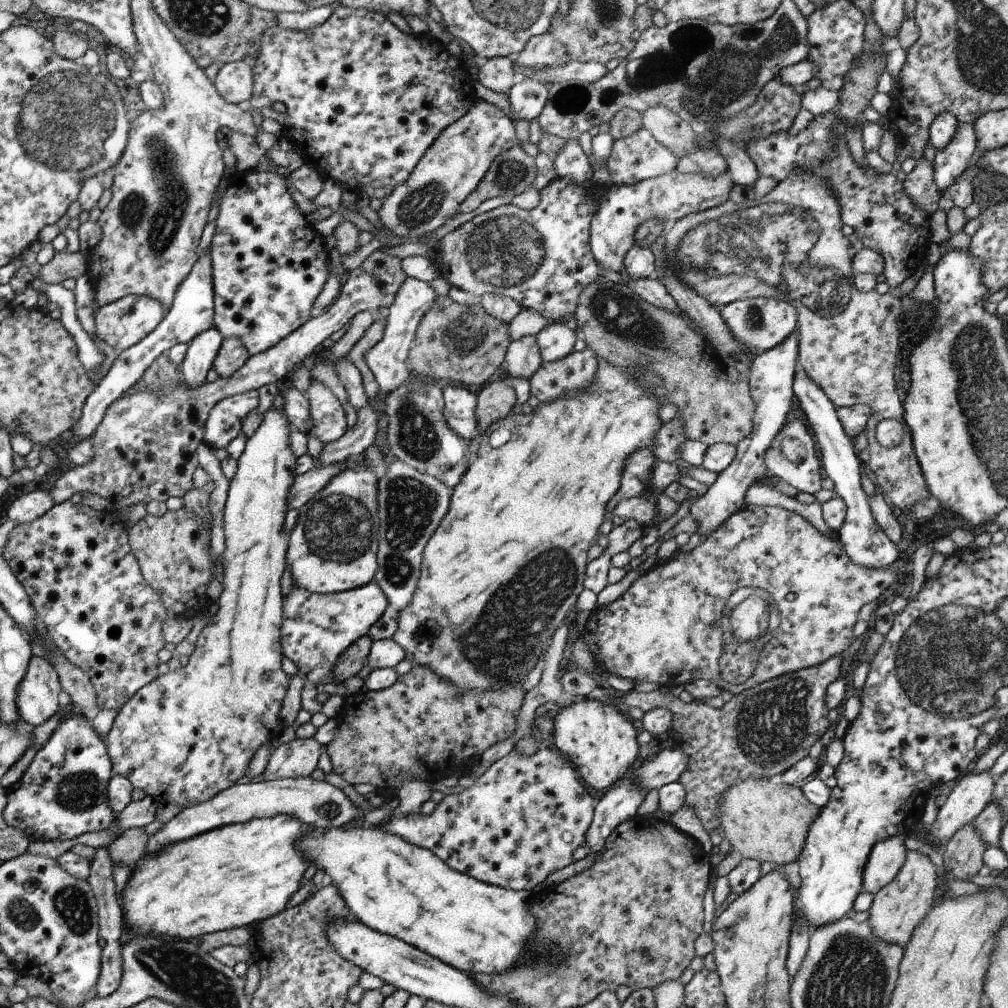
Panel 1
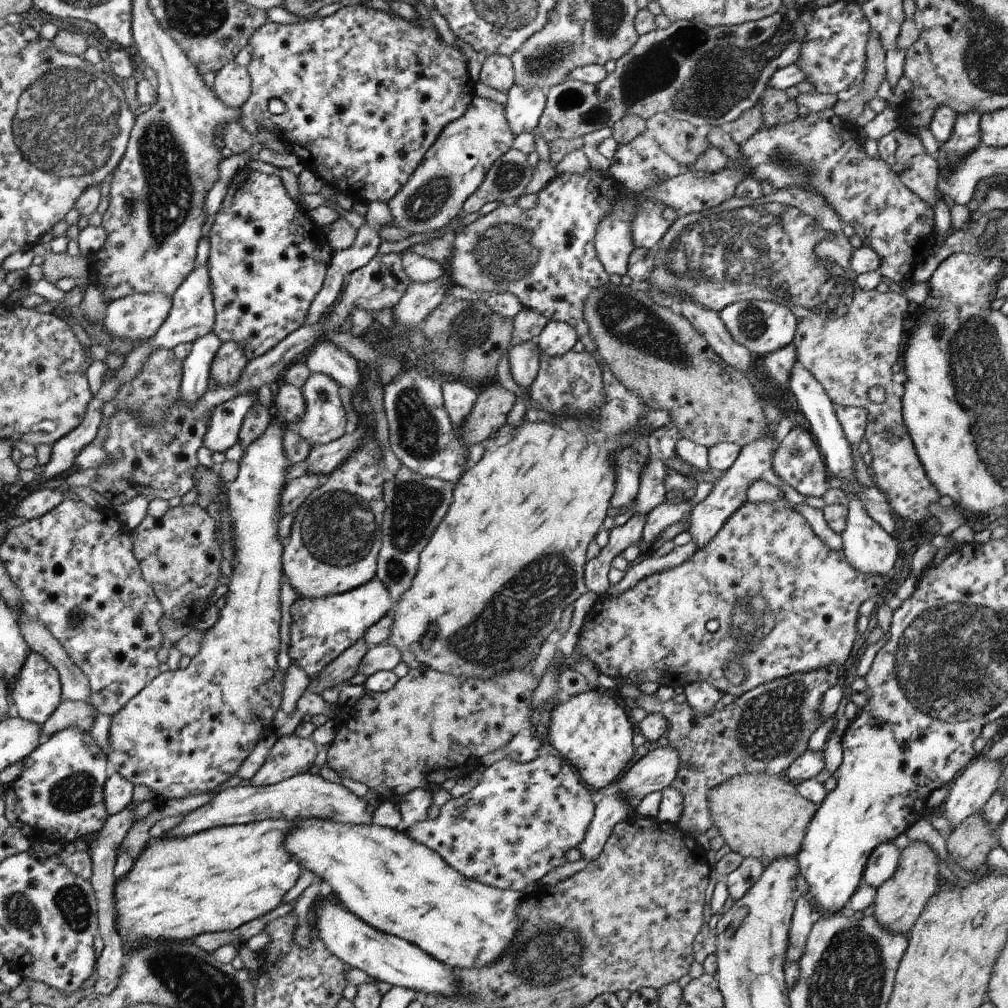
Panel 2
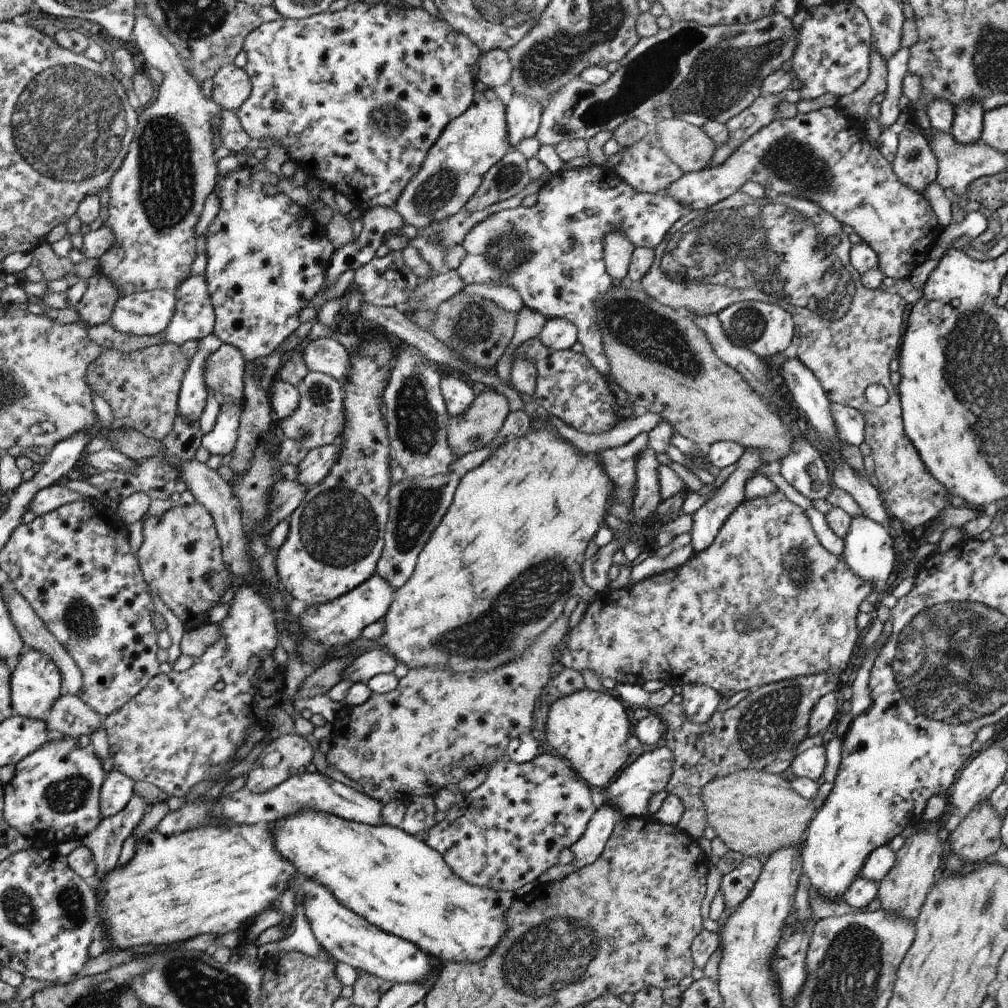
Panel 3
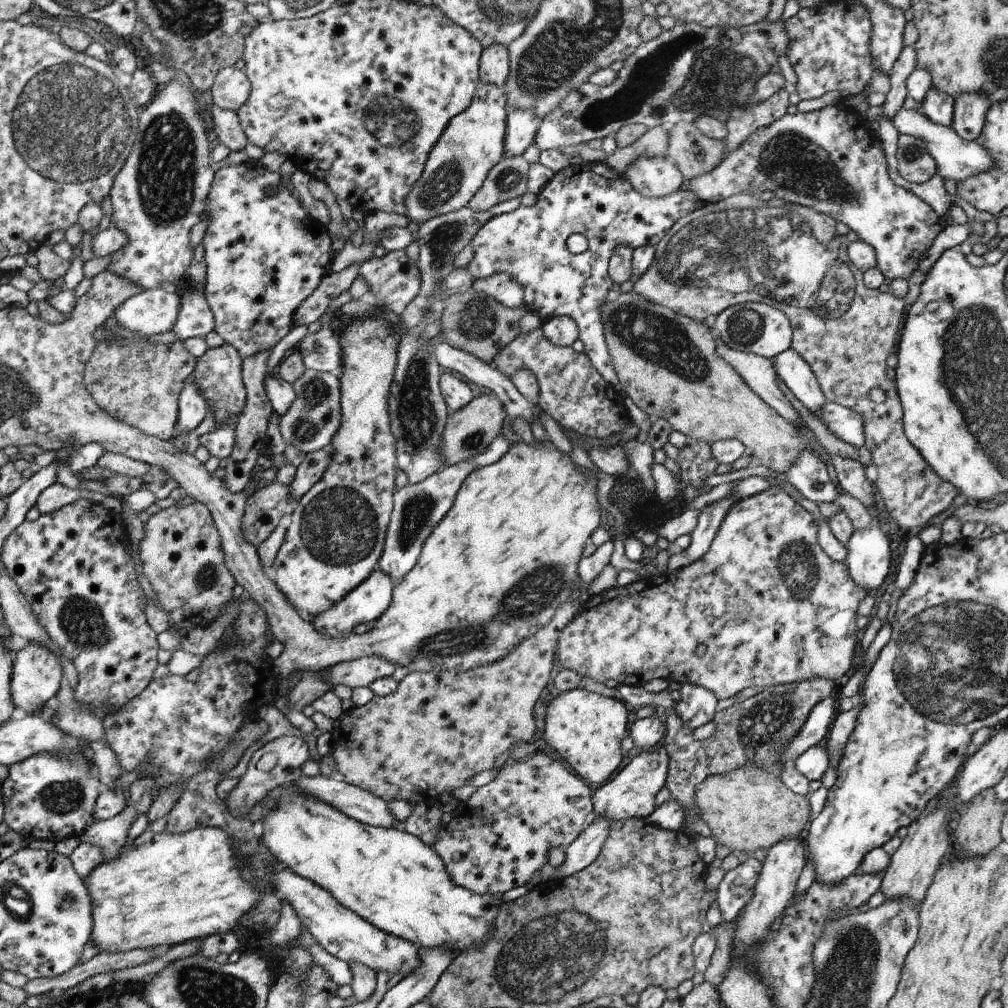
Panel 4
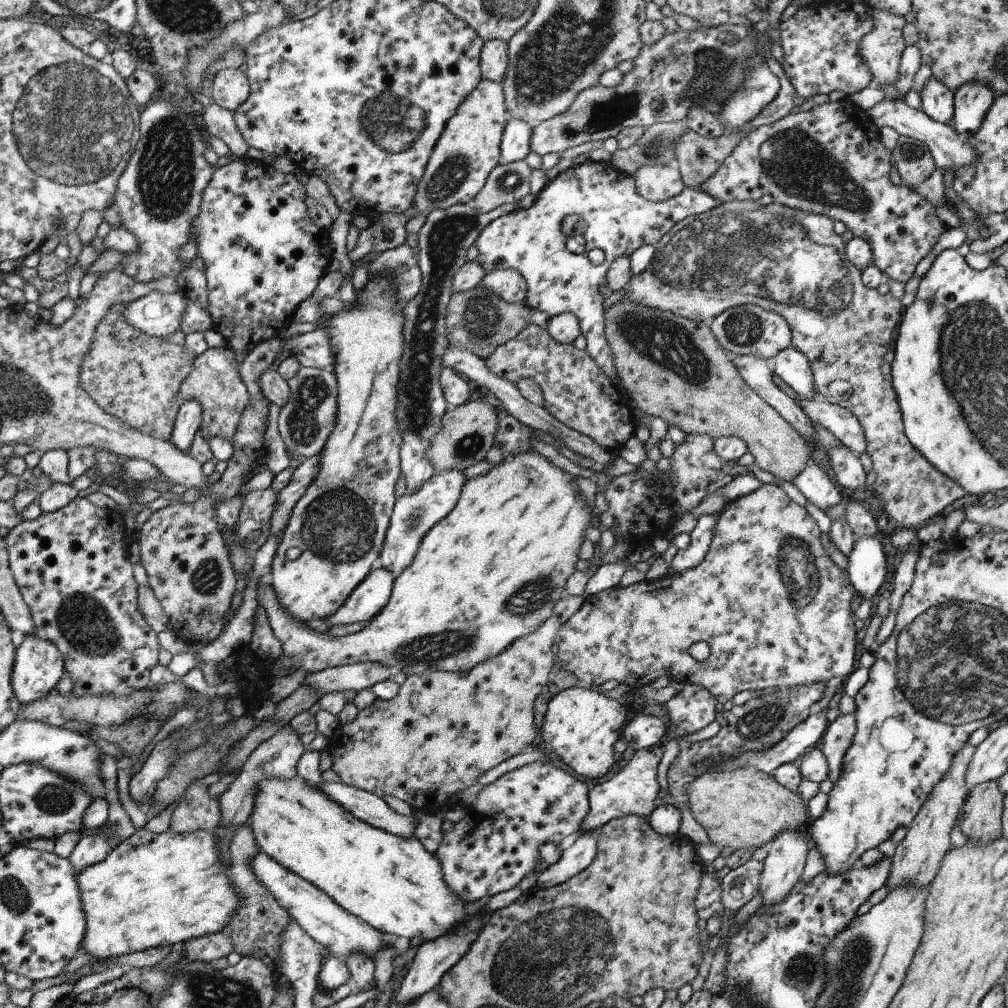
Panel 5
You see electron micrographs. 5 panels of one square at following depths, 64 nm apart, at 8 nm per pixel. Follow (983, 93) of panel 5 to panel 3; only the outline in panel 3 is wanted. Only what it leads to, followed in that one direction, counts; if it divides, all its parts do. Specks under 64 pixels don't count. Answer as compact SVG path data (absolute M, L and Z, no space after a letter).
M962 102L954 110L952 138L964 146L978 143L983 130L984 108L978 102Z

